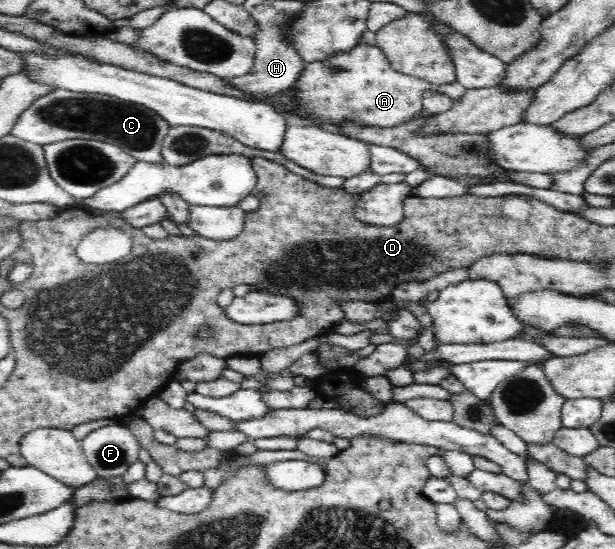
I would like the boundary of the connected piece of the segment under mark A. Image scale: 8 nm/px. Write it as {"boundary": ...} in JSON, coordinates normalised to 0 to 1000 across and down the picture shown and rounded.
{"boundary":[[[584,77],[574,91],[545,98],[525,113],[499,113],[496,128],[476,153],[476,189],[473,209],[506,217],[509,228],[551,226],[558,220],[577,220],[587,228],[616,231],[649,230],[662,222],[672,209],[681,208],[688,197],[688,171],[702,164],[712,168],[714,155],[663,135],[652,135],[639,128],[628,98],[610,80],[589,80]]]}

